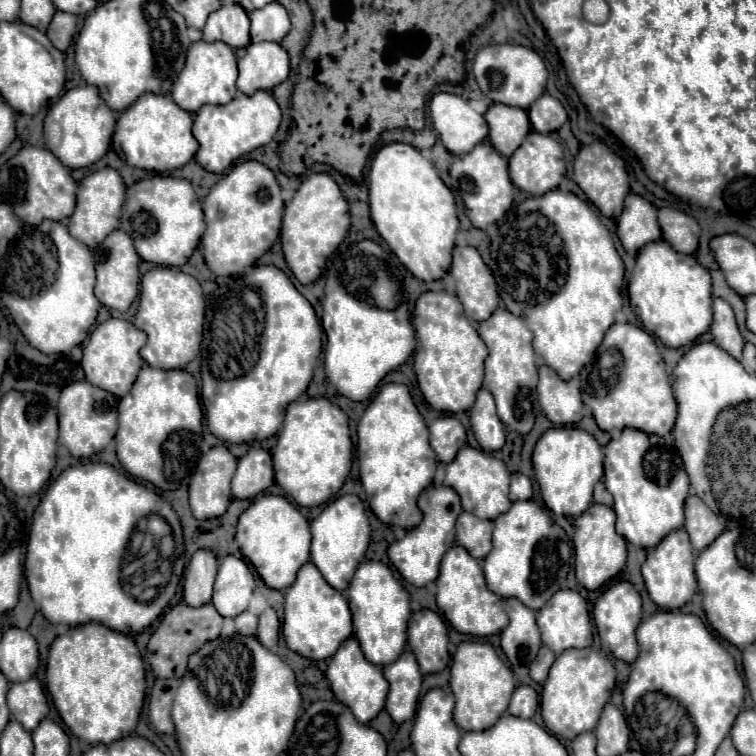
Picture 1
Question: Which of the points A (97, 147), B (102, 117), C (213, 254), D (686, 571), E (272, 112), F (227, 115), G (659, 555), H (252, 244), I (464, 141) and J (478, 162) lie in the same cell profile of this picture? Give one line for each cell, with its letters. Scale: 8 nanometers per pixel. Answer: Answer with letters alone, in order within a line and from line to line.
A B
C H
D G
E F
I
J

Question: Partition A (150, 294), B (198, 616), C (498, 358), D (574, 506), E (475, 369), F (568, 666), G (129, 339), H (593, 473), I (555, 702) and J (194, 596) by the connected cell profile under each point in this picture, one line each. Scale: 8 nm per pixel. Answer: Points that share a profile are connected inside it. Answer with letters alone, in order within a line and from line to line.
A
B
C
D H
E
F I
G
J

